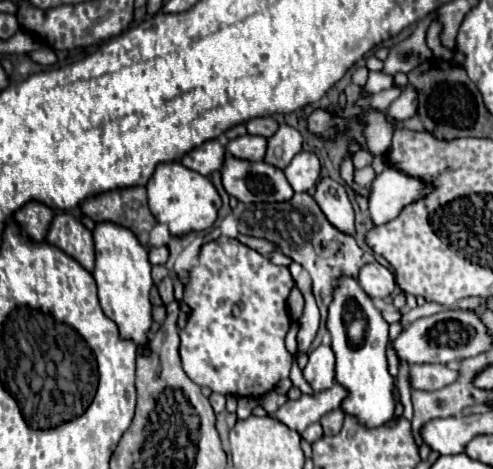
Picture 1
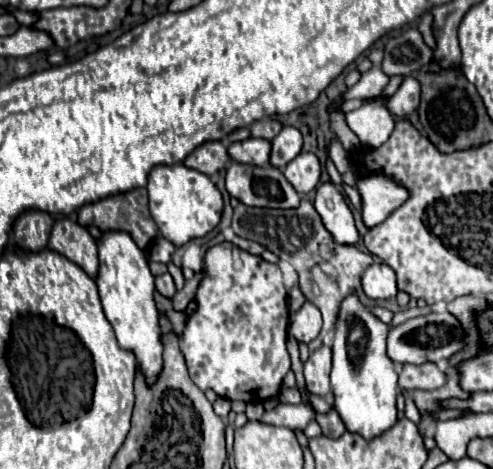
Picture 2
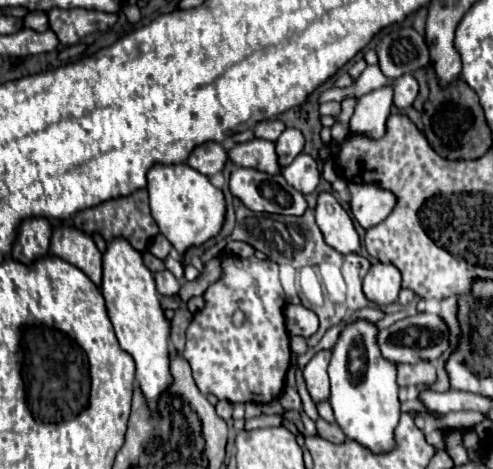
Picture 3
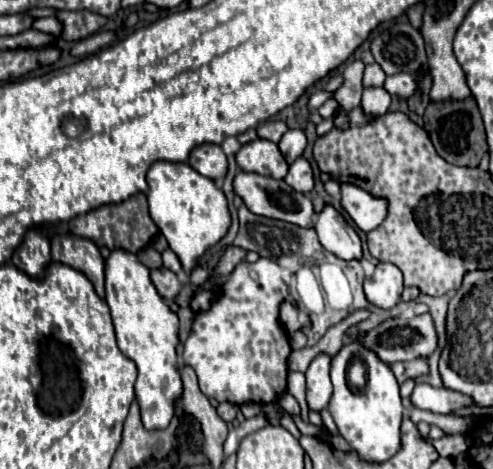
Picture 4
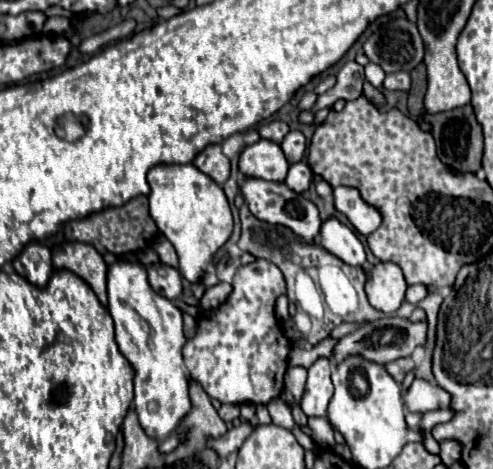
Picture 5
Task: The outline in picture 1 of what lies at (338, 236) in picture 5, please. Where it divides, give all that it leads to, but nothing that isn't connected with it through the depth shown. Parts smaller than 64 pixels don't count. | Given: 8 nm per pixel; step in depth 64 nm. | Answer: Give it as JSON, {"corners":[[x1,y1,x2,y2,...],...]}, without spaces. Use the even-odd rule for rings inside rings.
{"corners":[[320,178,316,184,316,202,320,204,322,212,328,216,336,228,342,232,352,232,354,234,354,208,348,198,348,190,344,184,332,180,332,178]]}

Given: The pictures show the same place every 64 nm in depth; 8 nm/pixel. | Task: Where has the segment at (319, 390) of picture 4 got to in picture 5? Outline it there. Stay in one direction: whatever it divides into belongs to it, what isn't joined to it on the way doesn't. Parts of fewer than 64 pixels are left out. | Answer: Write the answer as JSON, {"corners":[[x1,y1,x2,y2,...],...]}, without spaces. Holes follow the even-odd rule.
{"corners":[[318,358,308,368,308,382,302,396,302,410,306,416,326,416,326,406,332,398,334,386,330,382,330,360]]}

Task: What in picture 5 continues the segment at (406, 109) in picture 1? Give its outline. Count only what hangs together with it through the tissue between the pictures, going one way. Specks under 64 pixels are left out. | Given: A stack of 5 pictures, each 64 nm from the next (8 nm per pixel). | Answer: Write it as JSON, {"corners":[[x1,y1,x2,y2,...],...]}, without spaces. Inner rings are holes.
{"corners":[[394,72,388,74,384,80,384,88,386,90,400,90,400,92,408,92,410,90,410,74,408,72]]}

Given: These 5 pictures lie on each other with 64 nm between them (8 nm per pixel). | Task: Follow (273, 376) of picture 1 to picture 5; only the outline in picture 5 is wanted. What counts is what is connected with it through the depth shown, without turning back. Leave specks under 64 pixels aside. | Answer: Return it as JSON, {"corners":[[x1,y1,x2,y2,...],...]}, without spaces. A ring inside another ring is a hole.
{"corners":[[256,260,238,268,232,280,232,292,226,302,222,302,214,312,198,320,196,336,184,344,182,354,190,376,200,382,210,398,216,398,222,404,268,404,282,394,284,374,288,368,288,352,292,348,292,342,284,336,276,320,276,298,282,294,286,294,286,280,282,278,280,268,276,268,276,264,268,260]]}

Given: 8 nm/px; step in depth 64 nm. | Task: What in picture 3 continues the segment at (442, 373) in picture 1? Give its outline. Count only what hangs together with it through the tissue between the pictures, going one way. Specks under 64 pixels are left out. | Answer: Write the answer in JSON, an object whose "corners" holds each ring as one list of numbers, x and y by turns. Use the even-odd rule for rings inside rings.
{"corners":[[430,362,420,364,396,364,398,368,398,386,432,386,436,382,436,370]]}

